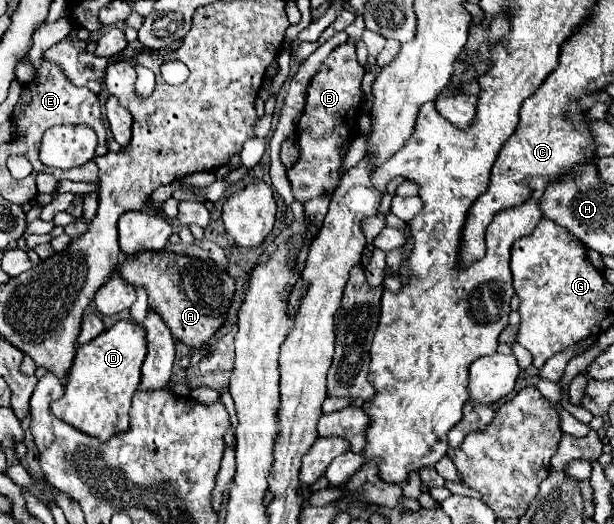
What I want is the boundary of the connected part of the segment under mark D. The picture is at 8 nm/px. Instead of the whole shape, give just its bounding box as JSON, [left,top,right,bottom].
[50,320,146,442]

